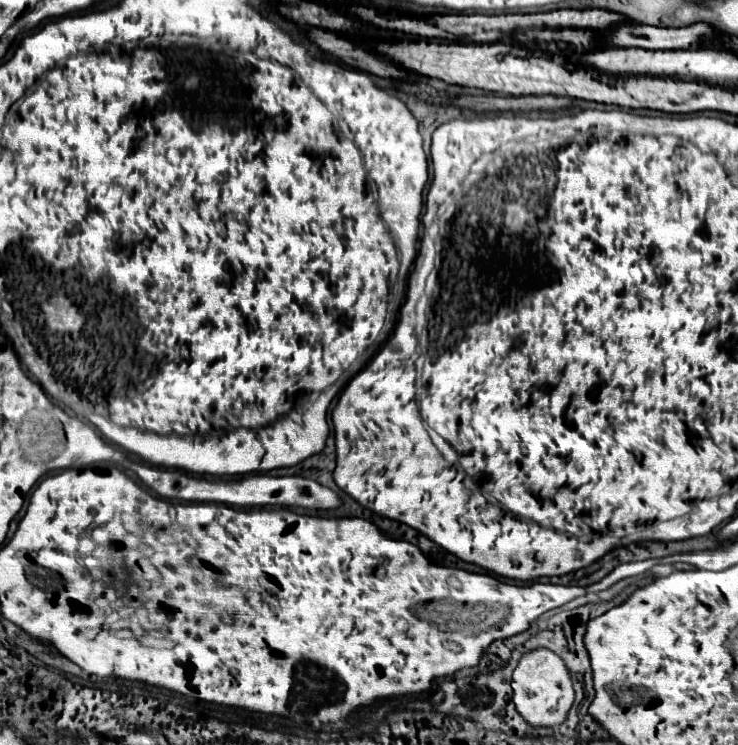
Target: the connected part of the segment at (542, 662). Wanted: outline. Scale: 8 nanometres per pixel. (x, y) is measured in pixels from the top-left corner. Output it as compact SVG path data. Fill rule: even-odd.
M539 647L525 655L521 655L515 671L513 671L513 703L523 719L533 727L555 727L567 719L567 713L575 701L575 689L571 683L569 669L557 653L551 649Z

